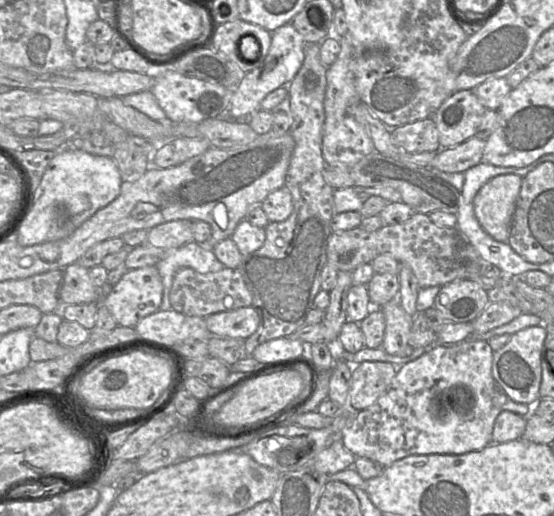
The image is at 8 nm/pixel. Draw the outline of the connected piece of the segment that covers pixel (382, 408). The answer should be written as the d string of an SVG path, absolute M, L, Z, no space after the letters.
M464 340L455 344L436 345L417 359L397 367L397 373L393 378L387 392L380 396L374 404L368 408L354 413L354 418L344 428L341 442L356 457L366 457L376 461L384 467L390 466L393 462L415 454L464 454L480 450L492 443L492 432L494 422L502 411L511 411L523 417L530 416L534 411L527 404L517 403L510 399L503 388L495 381L492 375L493 350L486 340Z

